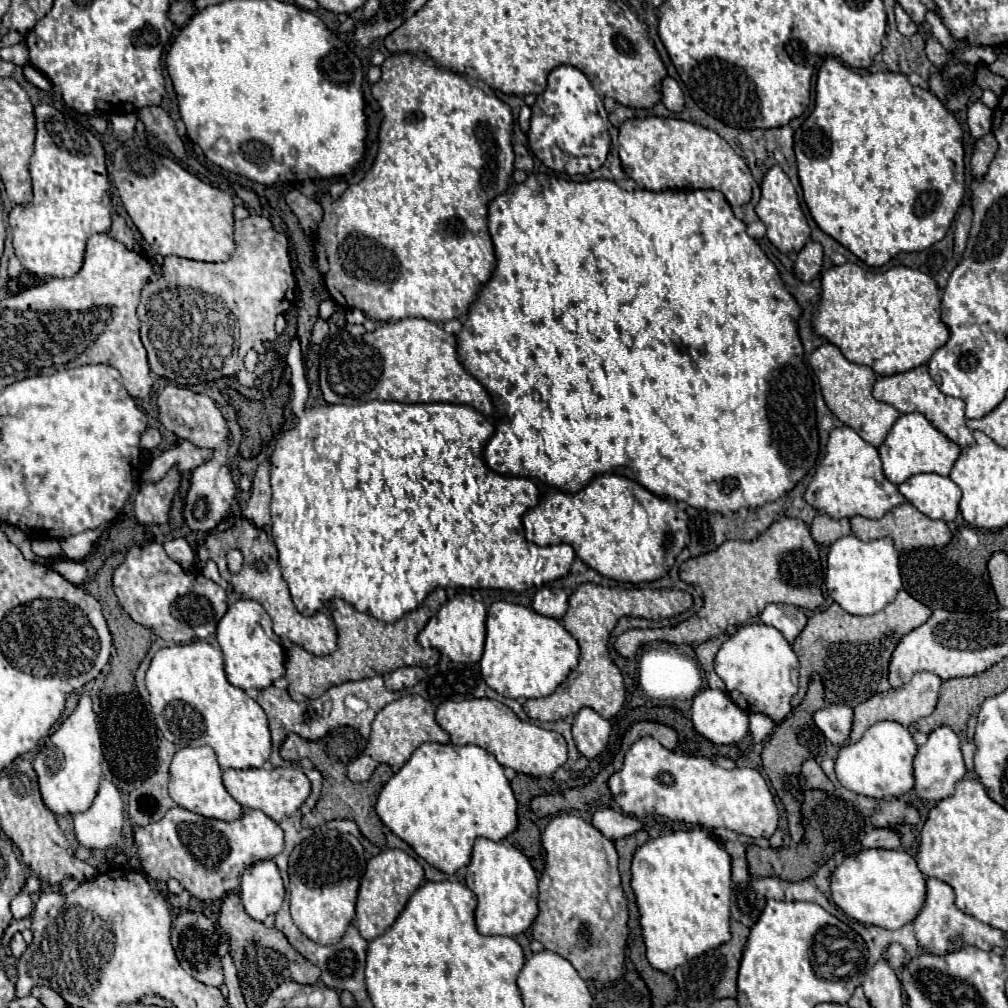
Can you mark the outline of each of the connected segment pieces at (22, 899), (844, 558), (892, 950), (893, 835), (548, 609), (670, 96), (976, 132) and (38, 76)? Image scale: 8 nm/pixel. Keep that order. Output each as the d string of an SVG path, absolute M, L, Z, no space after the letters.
M19 894L15 900L13 900L13 916L17 918L17 920L21 920L21 918L27 918L31 914L31 900L29 900L29 896L27 894Z
M853 534L839 538L827 554L827 592L849 614L867 616L891 604L901 590L899 552L891 538L863 542Z
M891 944L891 946L887 948L885 960L887 960L893 968L903 966L903 962L905 962L905 948L903 948L901 944Z
M873 828L861 838L863 850L867 848L885 848L885 850L897 850L901 846L901 838L897 832L889 828Z
M541 588L535 598L533 598L533 610L543 614L543 616L551 616L551 618L557 618L561 620L567 612L567 594L563 588Z
M665 78L663 80L663 104L667 106L667 110L671 112L681 112L685 108L685 98L683 92L679 88L679 84L673 78Z
M981 100L969 104L967 110L967 124L971 128L971 136L977 140L991 132L991 108L987 108Z
M25 64L25 66L23 66L23 74L25 74L25 78L27 78L33 86L37 86L39 90L51 90L49 80L47 80L39 70L31 68L31 64Z

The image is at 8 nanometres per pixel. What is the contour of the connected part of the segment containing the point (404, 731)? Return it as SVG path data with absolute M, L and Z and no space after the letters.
M407 694L391 704L387 704L375 718L371 726L371 738L361 758L349 764L347 776L353 782L365 782L371 778L379 764L389 764L395 772L403 768L403 764L411 758L411 754L425 742L449 744L449 734L435 722L435 708L417 694Z

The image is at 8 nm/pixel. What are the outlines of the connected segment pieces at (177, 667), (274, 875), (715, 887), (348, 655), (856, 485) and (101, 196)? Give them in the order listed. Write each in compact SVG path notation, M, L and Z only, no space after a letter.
M203 640L161 648L153 656L145 678L155 724L179 748L211 746L223 770L261 768L271 756L267 716L253 698L229 684L223 666L223 652Z
M263 860L247 868L241 880L241 902L253 920L263 922L269 916L275 916L283 898L285 886L273 860Z
M689 828L649 840L635 852L631 872L631 886L641 912L647 960L653 968L661 972L673 972L677 966L687 964L691 958L713 950L731 938L731 856L715 836L707 836L701 828Z
M437 588L435 592L431 592L425 598L425 602L417 610L405 614L401 620L397 620L393 624L381 622L381 620L373 618L371 614L363 614L341 598L331 600L329 610L337 624L339 646L329 656L315 656L297 646L293 646L287 652L285 678L289 682L291 698L297 702L303 702L303 700L319 698L331 686L337 686L337 684L343 684L349 680L363 680L363 678L373 678L379 674L389 674L403 666L423 666L423 668L429 666L429 662L431 662L429 654L425 654L425 648L419 646L417 636L425 628L427 620L445 604L445 600L447 600L445 590Z
M841 426L831 432L827 442L827 454L823 458L823 464L817 468L813 482L809 484L805 498L815 510L825 512L835 520L851 516L865 516L877 520L905 502L905 496L899 492L899 486L885 478L879 460L879 450L865 442L849 426Z
M49 104L35 108L37 140L29 162L33 200L13 206L9 224L13 248L27 272L39 278L73 278L85 258L85 244L93 232L111 228L111 196L101 142L83 126L69 126L65 116Z

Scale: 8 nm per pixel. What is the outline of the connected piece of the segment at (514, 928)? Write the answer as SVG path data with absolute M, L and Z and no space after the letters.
M477 838L471 864L467 866L465 882L479 900L475 920L481 934L519 936L537 918L537 874L529 864L527 856L517 848L487 838Z

